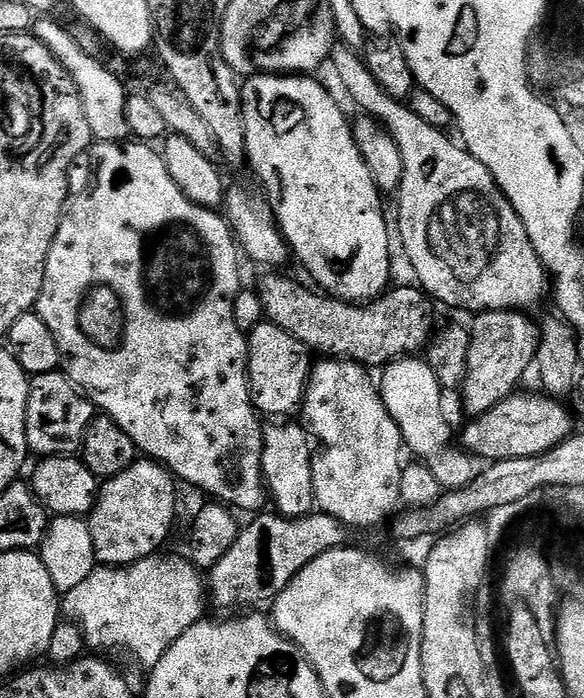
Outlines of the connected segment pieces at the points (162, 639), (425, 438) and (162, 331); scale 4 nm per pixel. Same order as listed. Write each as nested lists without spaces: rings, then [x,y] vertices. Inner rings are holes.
[[[164,555],[147,556],[127,568],[97,566],[90,578],[63,593],[63,615],[80,625],[89,649],[125,652],[144,670],[151,670],[162,654],[205,615],[206,584],[200,581],[196,565],[187,559]]]
[[[405,358],[385,364],[378,376],[380,396],[384,399],[390,418],[398,426],[405,449],[413,452],[417,461],[427,464],[438,478],[441,489],[464,488],[478,475],[477,461],[469,453],[453,446],[454,432],[444,417],[444,396],[434,370],[420,358]],[[444,395],[444,396],[443,396]],[[476,463],[476,464],[475,464]]]
[[[93,143],[90,157],[92,156],[96,173],[92,176],[92,185],[89,186],[88,192],[82,193],[77,200],[75,197],[64,209],[58,234],[54,234],[54,242],[46,258],[46,274],[34,311],[42,317],[46,326],[50,326],[54,342],[58,342],[60,368],[64,375],[103,415],[114,418],[114,422],[118,422],[118,426],[122,426],[122,430],[130,434],[137,453],[168,469],[177,481],[185,480],[186,483],[209,492],[213,501],[231,506],[233,509],[241,508],[244,512],[252,512],[248,514],[259,513],[263,509],[260,507],[263,506],[264,500],[266,504],[266,481],[262,466],[264,428],[262,423],[260,424],[261,417],[257,413],[248,383],[248,338],[238,326],[238,322],[234,322],[234,298],[242,290],[241,257],[238,255],[236,237],[233,236],[227,219],[219,211],[190,202],[190,198],[186,198],[186,194],[182,194],[182,190],[174,186],[174,178],[170,178],[166,170],[163,155],[157,149],[155,152],[151,143],[128,143]]]

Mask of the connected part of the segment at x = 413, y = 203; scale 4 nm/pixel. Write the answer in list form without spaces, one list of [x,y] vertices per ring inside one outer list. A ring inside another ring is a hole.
[[[336,46],[332,50],[330,64],[336,67],[336,76],[340,79],[341,86],[352,95],[353,102],[364,111],[361,113],[367,114],[371,119],[383,125],[386,131],[394,138],[394,142],[402,154],[402,182],[398,189],[398,197],[400,196],[400,221],[398,221],[398,227],[402,234],[402,242],[406,246],[406,254],[416,271],[419,287],[427,292],[433,301],[439,302],[441,300],[442,303],[449,304],[452,308],[465,308],[466,311],[472,312],[471,314],[532,310],[528,308],[534,307],[544,296],[544,280],[546,284],[544,266],[540,263],[538,254],[526,234],[526,226],[522,226],[518,214],[513,210],[510,201],[504,197],[503,192],[500,191],[499,186],[496,184],[496,179],[490,174],[490,170],[486,170],[486,166],[482,166],[482,162],[478,162],[478,158],[471,156],[468,149],[457,143],[455,139],[452,141],[450,137],[444,136],[448,134],[445,134],[441,129],[422,122],[422,118],[418,118],[418,114],[414,114],[414,110],[407,103],[390,98],[390,94],[386,94],[386,90],[382,90],[382,86],[378,86],[378,82],[374,82],[374,74],[370,74],[367,63],[361,57],[359,60],[358,57],[360,56],[351,48]]]

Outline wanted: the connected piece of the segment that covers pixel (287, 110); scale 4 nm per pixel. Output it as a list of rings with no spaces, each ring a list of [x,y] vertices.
[[[257,74],[249,76],[243,81],[239,89],[240,105],[242,106],[242,118],[244,119],[244,151],[247,163],[252,163],[252,168],[256,171],[256,176],[260,179],[263,195],[268,204],[272,207],[273,214],[276,215],[276,222],[280,225],[280,231],[284,233],[284,239],[293,257],[300,259],[300,264],[312,275],[311,283],[315,285],[321,293],[335,298],[335,300],[345,300],[351,304],[363,304],[371,302],[389,291],[392,275],[390,274],[391,258],[388,257],[388,229],[390,221],[384,217],[384,208],[380,205],[382,193],[377,188],[370,170],[360,153],[360,147],[356,144],[353,125],[348,124],[342,109],[336,105],[336,100],[319,84],[312,80],[308,74]]]

